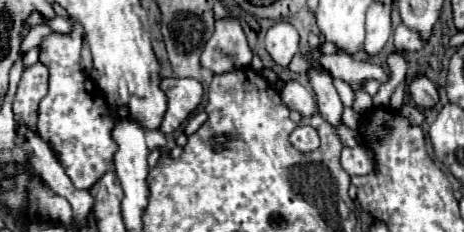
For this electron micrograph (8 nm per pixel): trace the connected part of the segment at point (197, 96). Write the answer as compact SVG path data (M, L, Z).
M163 79L161 89L167 95L169 107L161 123L161 133L169 135L171 131L177 131L185 119L199 107L203 101L203 85L197 79Z

